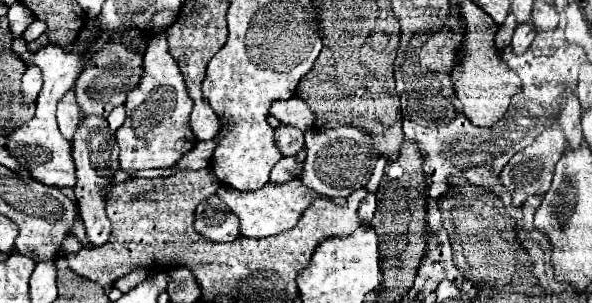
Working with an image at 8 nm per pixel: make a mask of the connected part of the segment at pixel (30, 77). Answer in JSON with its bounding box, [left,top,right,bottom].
[21,66,43,108]

